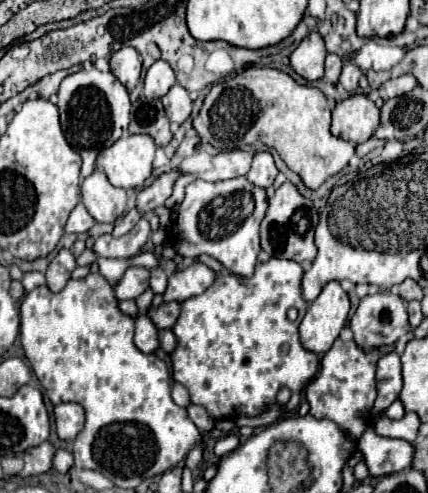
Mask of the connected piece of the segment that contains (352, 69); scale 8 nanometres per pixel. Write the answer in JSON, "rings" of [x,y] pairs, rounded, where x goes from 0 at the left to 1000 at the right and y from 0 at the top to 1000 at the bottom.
{"rings":[[[806,128],[801,144],[797,144],[797,156],[792,156],[792,168],[801,172],[801,181],[806,185],[829,185],[839,176],[839,160],[843,160],[843,140],[829,136],[825,128]]]}

